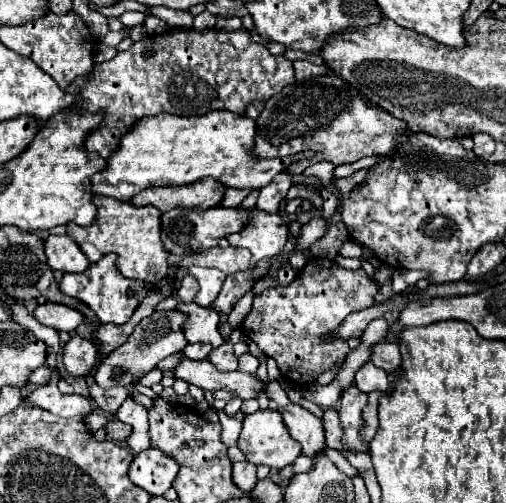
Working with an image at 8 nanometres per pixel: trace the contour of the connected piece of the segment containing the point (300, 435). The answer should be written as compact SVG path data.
M271 399L268 408L280 412L290 436L302 446L304 456L314 458L314 454L318 454L324 448L322 420L316 418L312 412L308 412L296 404L288 404L284 410L278 410L276 402Z

